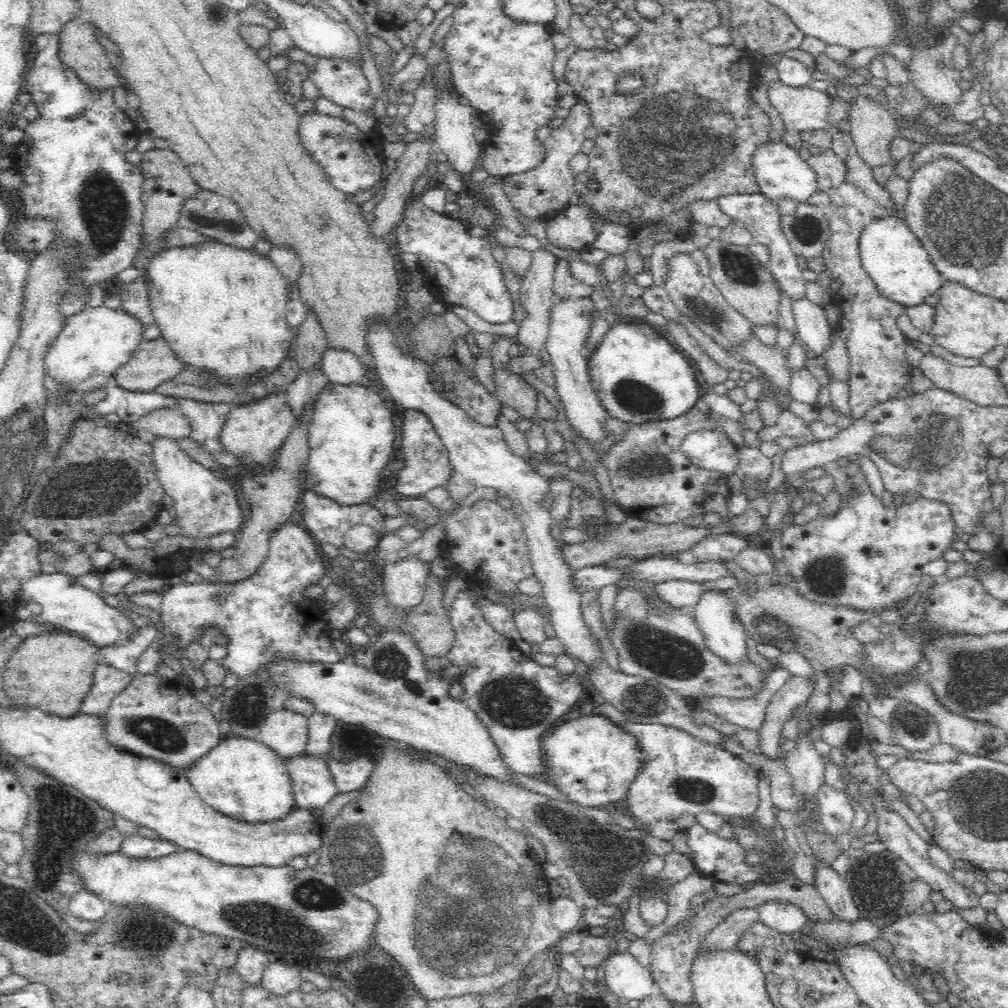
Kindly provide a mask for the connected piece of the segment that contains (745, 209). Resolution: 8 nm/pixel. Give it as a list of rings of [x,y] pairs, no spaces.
[[[758,192],[752,196],[736,194],[720,198],[717,202],[722,207],[722,211],[744,225],[747,232],[753,237],[754,242],[766,245],[770,250],[769,270],[775,280],[778,281],[779,289],[792,300],[791,304],[806,300],[807,281],[803,278],[803,273],[801,272],[802,262],[794,255],[794,251],[784,235],[781,216],[775,211],[773,201]]]

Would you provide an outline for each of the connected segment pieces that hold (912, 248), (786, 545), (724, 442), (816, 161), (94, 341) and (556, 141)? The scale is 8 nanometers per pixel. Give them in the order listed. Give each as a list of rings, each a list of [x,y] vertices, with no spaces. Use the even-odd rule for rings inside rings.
[[[882,217],[867,221],[858,240],[859,256],[862,269],[866,272],[867,278],[874,286],[880,297],[900,305],[903,310],[913,306],[921,305],[930,294],[937,294],[942,286],[943,279],[939,272],[929,260],[927,251],[918,241],[918,238],[907,228],[904,221],[896,218]]]
[[[853,457],[843,470],[852,490],[848,498],[840,500],[838,510],[831,514],[819,513],[810,521],[803,520],[799,524],[790,522],[783,530],[783,556],[794,580],[792,589],[802,600],[832,609],[850,609],[850,612],[876,615],[883,610],[896,610],[920,592],[918,584],[922,580],[922,567],[941,558],[950,548],[958,531],[953,510],[942,498],[919,496],[908,504],[895,504],[887,494],[876,497],[866,481],[864,470],[853,462]]]
[[[706,428],[690,431],[681,449],[698,466],[721,470],[727,476],[736,472],[737,446],[724,433]]]
[[[827,149],[822,153],[814,152],[806,163],[814,171],[817,191],[832,194],[844,183],[846,167],[835,155],[834,149]]]
[[[90,305],[84,312],[70,317],[64,325],[52,350],[46,355],[47,372],[57,382],[72,382],[80,395],[86,390],[109,385],[116,369],[126,364],[144,342],[146,324],[144,318],[121,307]]]
[[[576,94],[576,104],[570,108],[570,112],[566,118],[563,118],[560,126],[552,127],[549,136],[543,142],[545,145],[543,161],[532,170],[499,178],[504,193],[512,205],[520,209],[520,213],[530,218],[546,220],[567,206],[569,200],[574,196],[575,175],[570,169],[569,161],[581,152],[580,146],[585,140],[584,132],[590,125],[590,107],[580,94]]]

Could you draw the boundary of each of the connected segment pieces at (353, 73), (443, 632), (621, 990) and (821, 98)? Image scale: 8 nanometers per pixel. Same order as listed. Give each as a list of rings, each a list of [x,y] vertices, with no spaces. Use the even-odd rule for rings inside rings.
[[[292,47],[289,52],[291,61],[305,61],[309,72],[309,79],[321,91],[321,96],[328,98],[330,102],[342,106],[342,108],[350,108],[356,112],[367,112],[374,106],[375,97],[370,91],[370,85],[366,77],[360,69],[354,68],[350,62],[344,60],[329,61],[320,57],[311,57],[305,53],[303,49]]]
[[[431,574],[423,601],[417,606],[417,612],[407,618],[407,628],[413,630],[426,655],[447,658],[457,640],[446,607],[442,605],[444,589],[443,579]]]
[[[616,952],[604,965],[606,985],[619,998],[644,1001],[657,993],[653,975],[629,952]]]
[[[780,79],[766,83],[768,99],[772,107],[779,112],[780,119],[784,126],[790,129],[799,130],[814,130],[824,129],[824,118],[828,116],[829,107],[832,105],[832,99],[826,93],[812,90],[806,87],[792,88],[784,84]]]

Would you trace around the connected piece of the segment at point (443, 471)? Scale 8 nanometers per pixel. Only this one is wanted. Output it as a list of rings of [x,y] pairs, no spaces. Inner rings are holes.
[[[405,411],[404,422],[402,428],[402,444],[403,455],[405,456],[405,463],[403,469],[397,472],[396,484],[388,488],[388,494],[404,500],[410,498],[418,498],[424,496],[425,492],[432,490],[432,488],[442,487],[446,483],[448,467],[448,453],[446,447],[442,444],[440,437],[436,435],[430,423],[422,414],[416,411]],[[430,450],[430,458],[426,456],[426,452]]]

